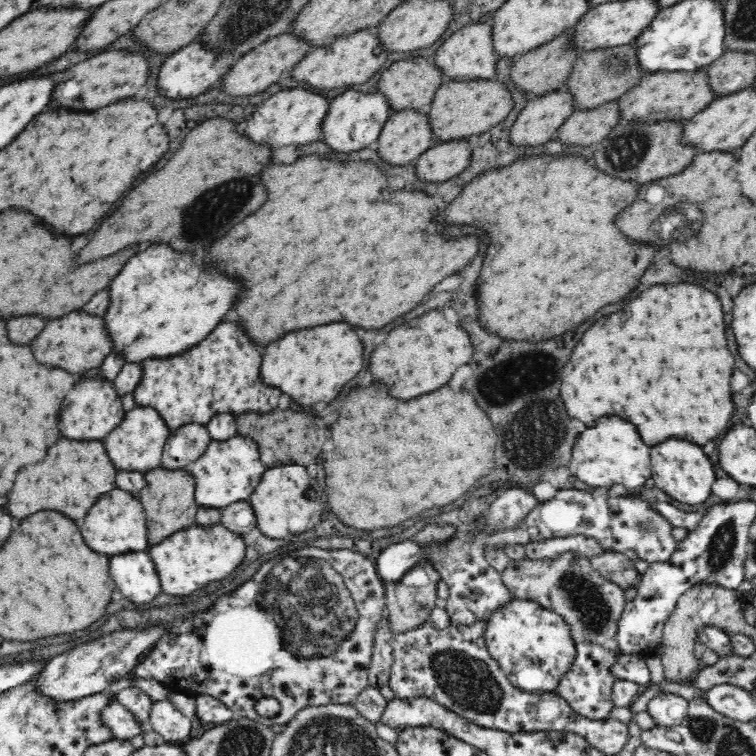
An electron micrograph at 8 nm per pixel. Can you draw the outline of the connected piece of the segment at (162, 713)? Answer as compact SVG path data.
M166 698L154 701L148 716L148 728L161 734L167 744L181 744L191 738L192 721Z

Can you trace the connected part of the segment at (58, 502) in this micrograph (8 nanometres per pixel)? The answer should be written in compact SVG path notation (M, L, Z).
M60 438L42 462L26 466L22 472L26 476L16 478L8 494L8 512L14 518L24 518L40 510L58 510L72 520L84 518L97 502L98 496L115 487L116 472L103 440L74 442L70 438Z

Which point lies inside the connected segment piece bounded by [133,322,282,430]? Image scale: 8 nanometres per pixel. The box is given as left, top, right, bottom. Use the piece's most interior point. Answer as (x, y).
(222, 374)

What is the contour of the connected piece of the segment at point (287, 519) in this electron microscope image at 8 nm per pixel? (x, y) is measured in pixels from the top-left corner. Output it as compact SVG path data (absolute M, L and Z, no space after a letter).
M288 463L269 467L254 489L254 494L249 496L249 500L261 532L270 536L272 540L278 540L278 538L286 538L288 534L300 534L310 530L324 512L322 496L324 496L322 486L308 476L304 466Z

